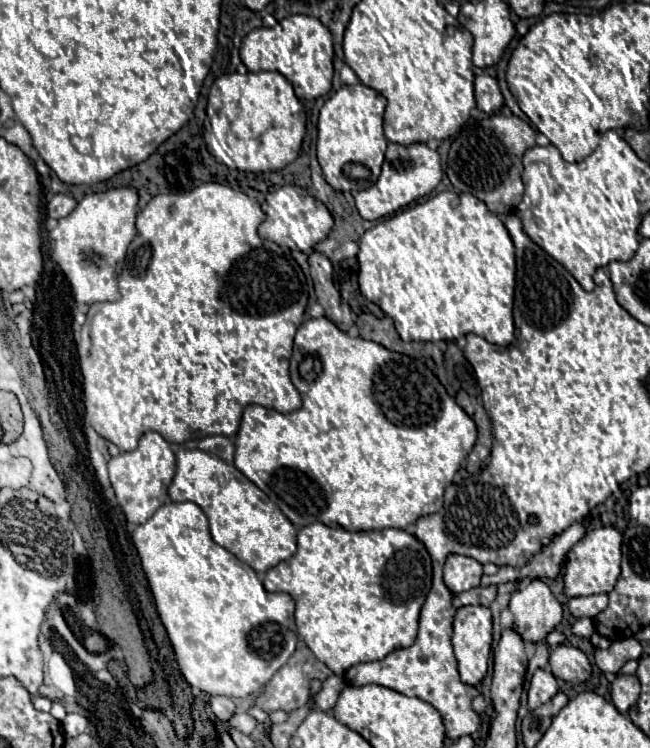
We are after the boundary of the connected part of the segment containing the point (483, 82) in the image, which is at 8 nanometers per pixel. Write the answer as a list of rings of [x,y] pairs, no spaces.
[[[489,75],[475,77],[475,101],[477,107],[485,113],[495,113],[497,109],[503,107],[503,95],[493,77]]]

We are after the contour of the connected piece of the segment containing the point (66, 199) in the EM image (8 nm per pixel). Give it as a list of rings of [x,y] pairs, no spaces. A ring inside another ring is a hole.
[[[55,195],[51,199],[51,203],[49,203],[49,209],[51,209],[53,217],[61,219],[61,217],[69,215],[75,209],[75,205],[77,205],[77,201],[73,197],[69,197],[69,195]]]

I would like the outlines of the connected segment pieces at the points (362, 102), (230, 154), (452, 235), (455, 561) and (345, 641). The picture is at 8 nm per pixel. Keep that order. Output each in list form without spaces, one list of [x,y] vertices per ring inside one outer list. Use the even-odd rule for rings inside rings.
[[[357,83],[343,85],[321,107],[317,123],[317,159],[325,181],[333,189],[363,191],[379,179],[387,149],[387,139],[383,135],[385,105],[387,99],[379,91]]]
[[[259,71],[259,73],[231,73],[219,77],[209,91],[207,99],[207,119],[209,129],[205,131],[207,151],[229,169],[263,173],[277,171],[291,163],[300,152],[305,135],[305,111],[295,95],[291,83],[277,71]]]
[[[441,191],[435,197],[431,197],[423,203],[417,203],[415,207],[407,207],[407,209],[391,215],[389,219],[377,223],[373,229],[369,229],[361,235],[357,261],[359,261],[361,295],[367,297],[369,301],[373,301],[375,305],[379,305],[381,311],[395,321],[395,329],[403,341],[407,341],[407,339],[411,339],[411,341],[455,341],[467,333],[475,333],[493,345],[507,347],[515,339],[515,324],[513,315],[511,315],[515,291],[515,247],[513,247],[513,241],[511,241],[505,225],[499,221],[499,217],[495,213],[491,213],[481,199],[477,199],[469,193]]]
[[[465,555],[447,557],[443,579],[453,593],[461,593],[471,587],[477,587],[481,581],[481,575],[483,575],[483,565],[477,559],[465,557]]]
[[[311,523],[297,533],[295,555],[269,569],[263,585],[267,591],[283,591],[293,597],[297,633],[313,655],[341,677],[351,665],[381,661],[391,651],[415,641],[419,611],[431,589],[431,557],[425,545],[403,529],[351,533],[341,527]]]

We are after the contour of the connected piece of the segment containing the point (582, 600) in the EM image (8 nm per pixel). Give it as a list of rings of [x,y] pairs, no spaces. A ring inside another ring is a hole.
[[[587,595],[569,599],[569,611],[575,619],[595,619],[607,607],[607,595]]]

